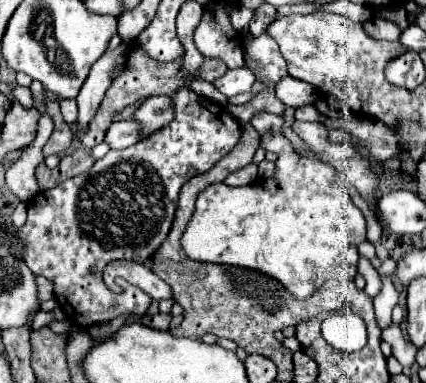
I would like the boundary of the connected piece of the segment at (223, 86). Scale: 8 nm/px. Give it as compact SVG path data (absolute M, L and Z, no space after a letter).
M245 66L243 68L235 68L235 70L227 70L225 76L221 76L219 80L215 80L213 84L227 96L237 96L237 94L243 94L243 92L249 92L251 86L255 82L255 76L251 74L251 70L247 70Z

